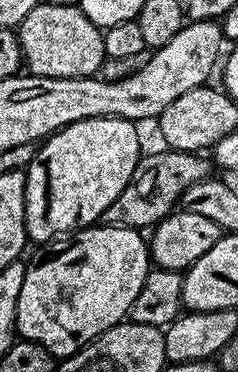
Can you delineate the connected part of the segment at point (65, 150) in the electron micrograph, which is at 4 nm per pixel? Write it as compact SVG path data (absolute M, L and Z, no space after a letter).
M96 117L95 119L83 119L70 125L64 125L62 129L58 129L57 132L40 142L39 148L34 152L33 162L24 170L25 236L30 242L41 241L40 243L48 243L56 241L58 237L68 235L72 233L74 229L87 229L90 225L98 224L98 222L104 218L107 207L111 207L111 203L115 203L115 198L119 196L119 191L123 191L123 187L127 187L127 183L135 171L137 162L140 161L143 156L141 137L137 134L137 129L138 126L127 119L119 119L118 117Z

